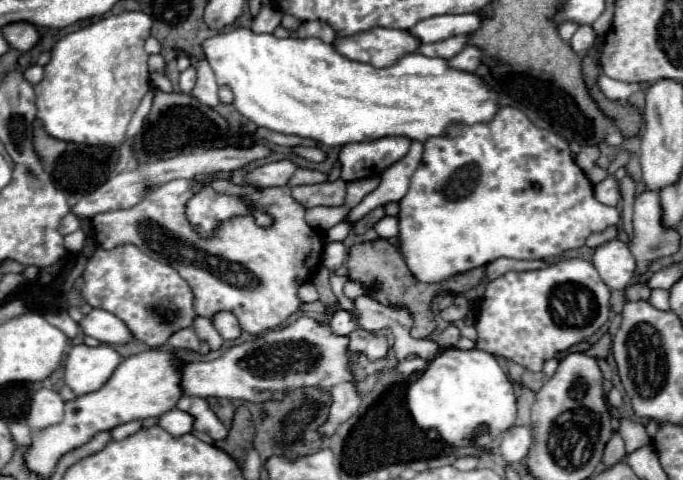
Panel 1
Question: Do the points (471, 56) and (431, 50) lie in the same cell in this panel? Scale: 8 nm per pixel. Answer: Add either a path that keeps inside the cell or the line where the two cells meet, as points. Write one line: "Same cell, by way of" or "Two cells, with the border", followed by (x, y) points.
Two cells, with the border (448, 60), (458, 55), (458, 53), (460, 53), (460, 51), (463, 51), (469, 44)

